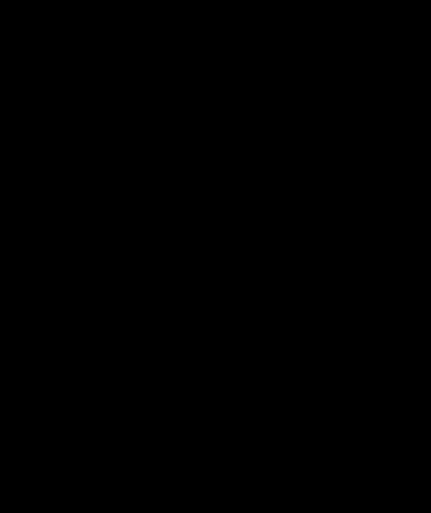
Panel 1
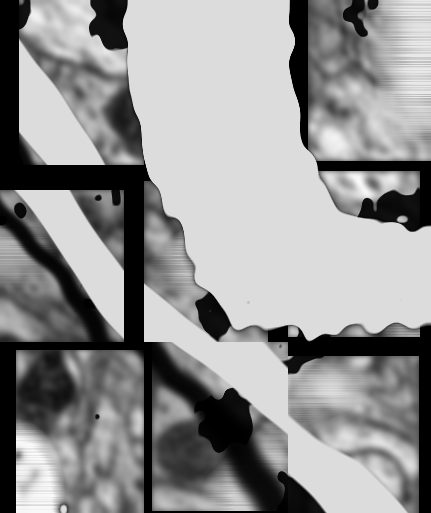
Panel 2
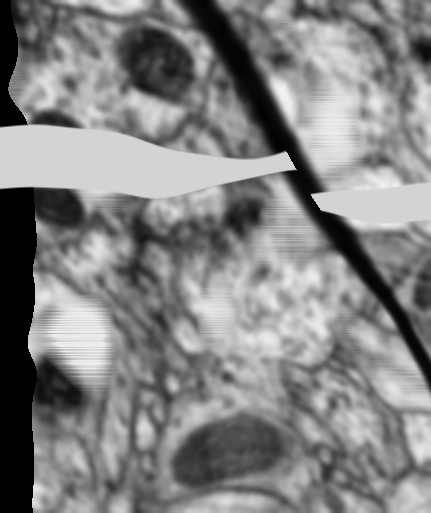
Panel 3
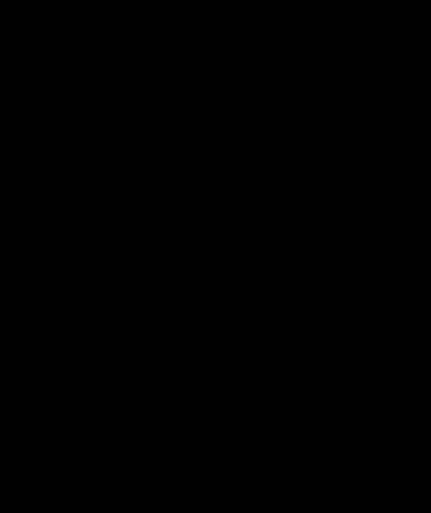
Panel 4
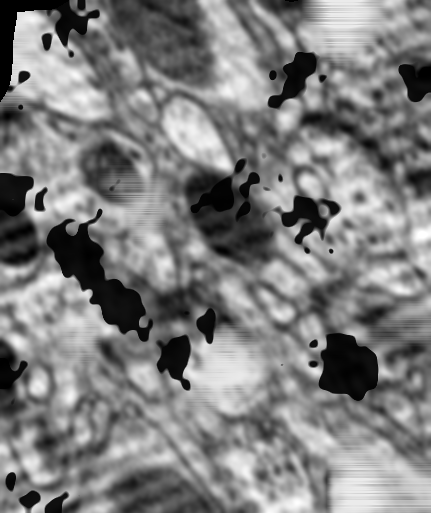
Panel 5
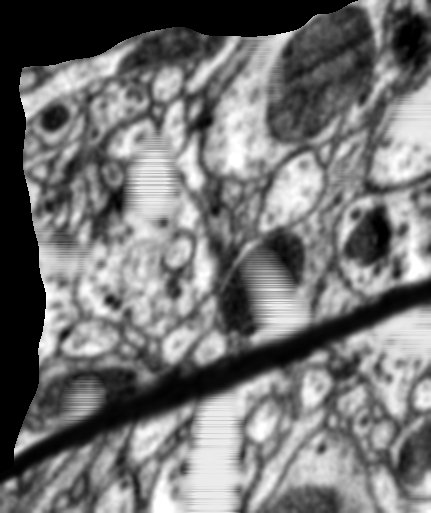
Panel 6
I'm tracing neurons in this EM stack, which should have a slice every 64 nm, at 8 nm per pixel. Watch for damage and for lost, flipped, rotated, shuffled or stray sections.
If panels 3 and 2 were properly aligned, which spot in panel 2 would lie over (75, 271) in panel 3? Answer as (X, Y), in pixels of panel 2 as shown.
(34, 297)

